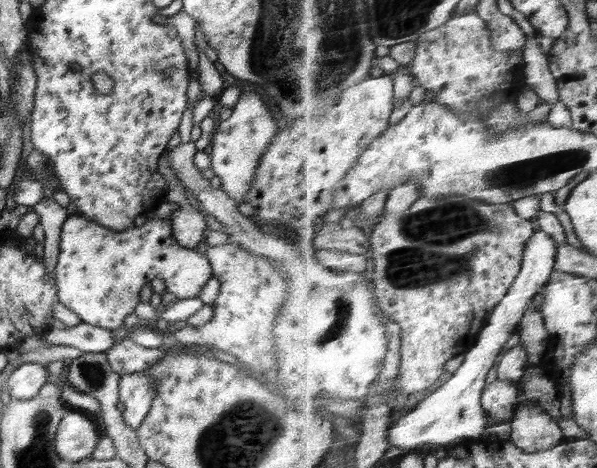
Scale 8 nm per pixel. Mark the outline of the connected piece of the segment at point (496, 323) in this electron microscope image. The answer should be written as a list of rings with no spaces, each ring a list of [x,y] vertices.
[[[538,230],[528,244],[523,261],[523,271],[516,283],[510,288],[508,295],[496,306],[489,319],[489,324],[480,334],[480,341],[465,353],[465,360],[454,375],[432,394],[419,402],[410,413],[402,416],[389,431],[391,446],[401,448],[405,452],[417,451],[424,445],[437,444],[448,446],[452,441],[483,441],[486,427],[492,423],[491,415],[483,404],[483,395],[488,385],[488,375],[492,367],[498,363],[502,349],[512,339],[512,335],[520,328],[521,321],[528,311],[534,297],[548,285],[552,273],[556,271],[558,262],[558,241],[546,231]]]

